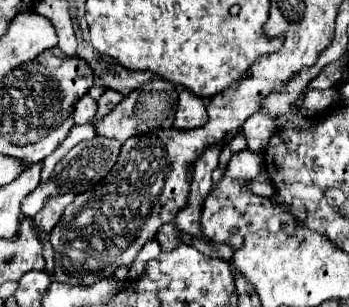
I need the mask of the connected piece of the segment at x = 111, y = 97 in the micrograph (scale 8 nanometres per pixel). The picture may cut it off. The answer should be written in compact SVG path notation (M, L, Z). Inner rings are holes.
M106 89L102 93L102 97L98 99L98 111L96 111L96 119L102 119L102 115L108 115L108 111L112 111L112 107L116 107L116 103L120 103L122 95L118 91Z

